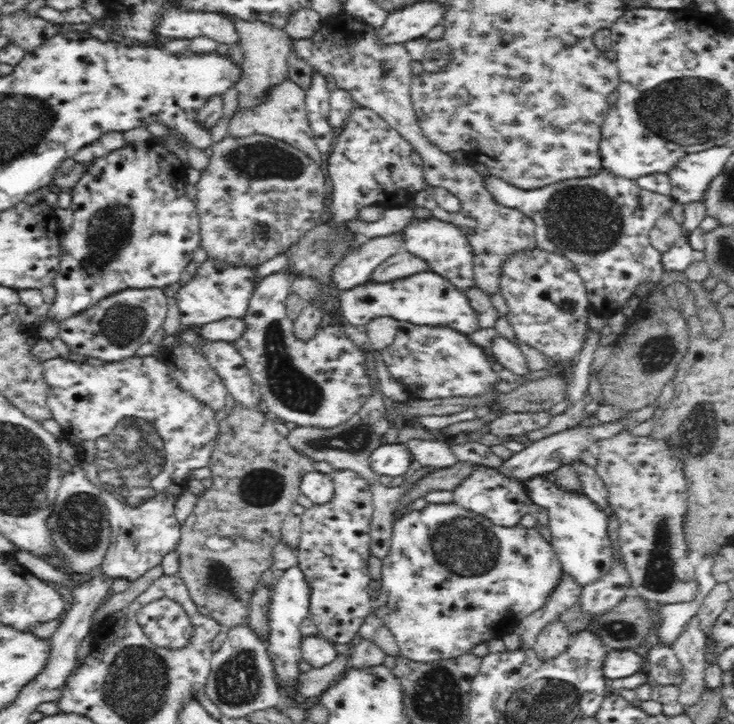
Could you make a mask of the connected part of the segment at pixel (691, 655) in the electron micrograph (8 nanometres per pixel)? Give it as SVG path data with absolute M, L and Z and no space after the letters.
M694 616L682 635L670 647L680 661L684 680L678 685L678 702L694 706L706 690L704 674L707 670L705 655L708 638L700 631L698 616Z

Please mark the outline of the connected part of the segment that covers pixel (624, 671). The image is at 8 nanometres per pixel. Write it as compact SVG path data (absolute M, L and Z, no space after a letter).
M612 649L606 656L602 665L602 672L606 678L626 678L631 674L644 672L643 650Z

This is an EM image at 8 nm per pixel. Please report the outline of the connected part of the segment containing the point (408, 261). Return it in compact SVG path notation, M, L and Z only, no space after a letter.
M407 250L386 258L372 271L369 280L370 282L390 282L426 271L431 271L428 263Z

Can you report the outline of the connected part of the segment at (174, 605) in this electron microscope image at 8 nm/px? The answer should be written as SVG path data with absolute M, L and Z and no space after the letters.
M168 598L146 604L136 618L142 632L156 647L180 650L194 636L194 627L182 605Z

